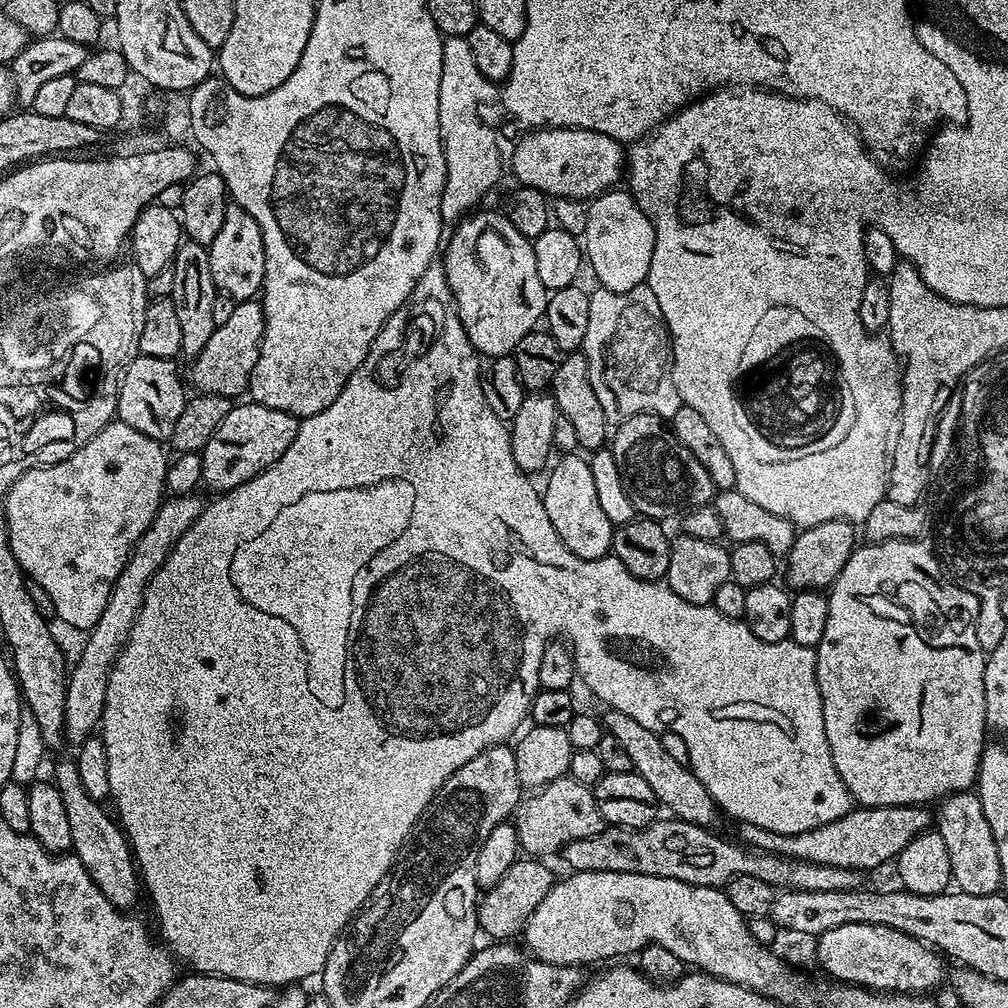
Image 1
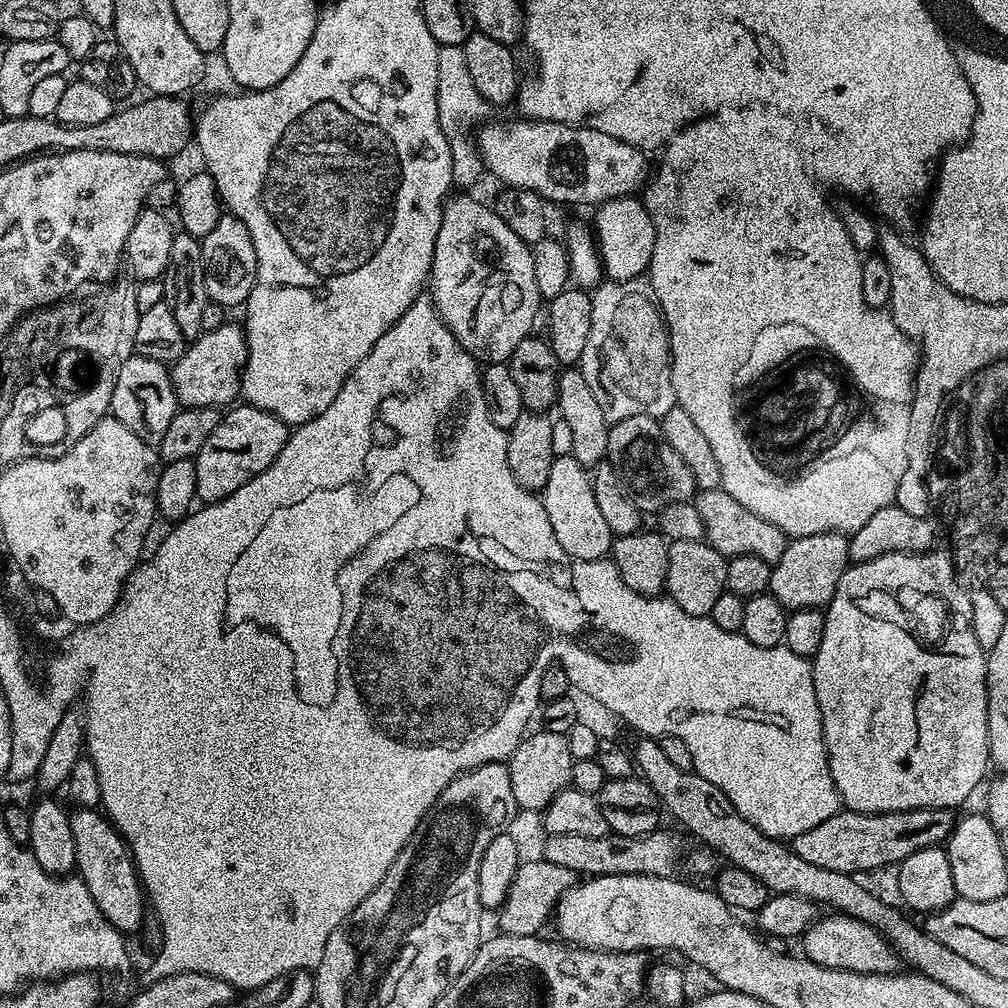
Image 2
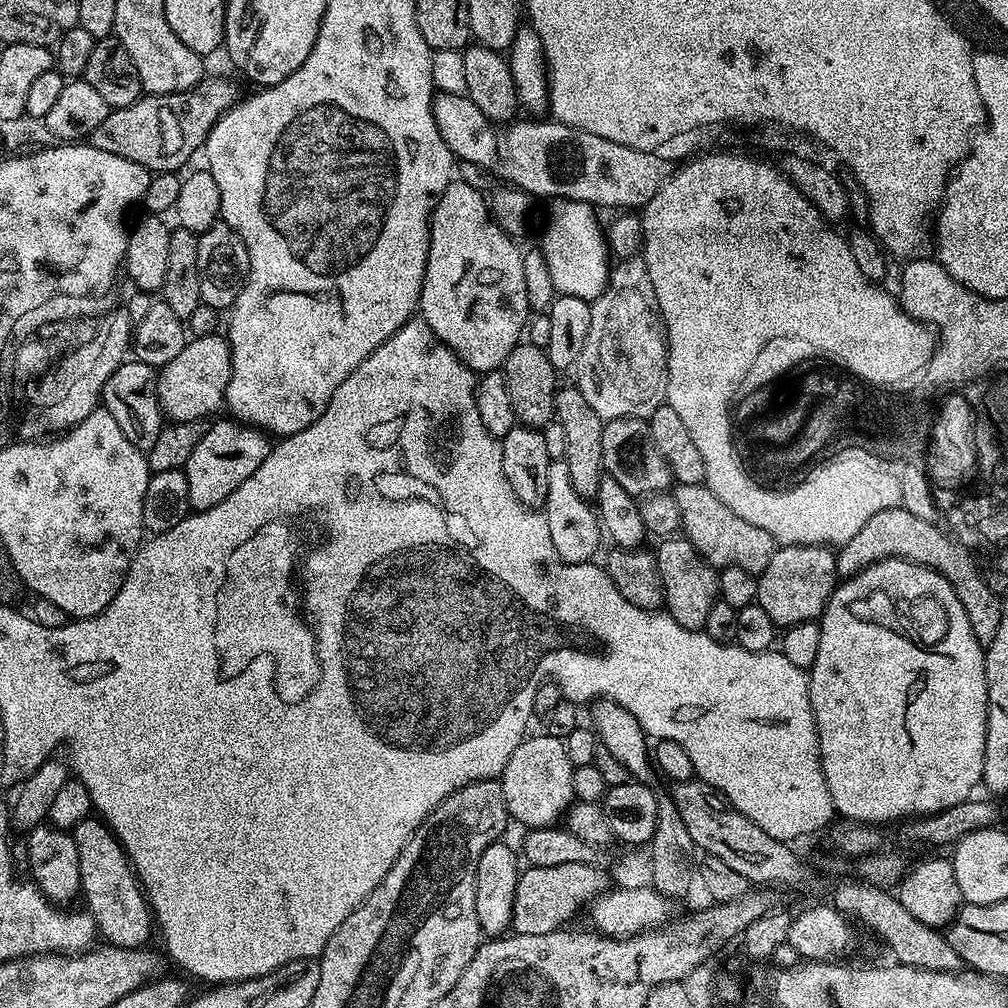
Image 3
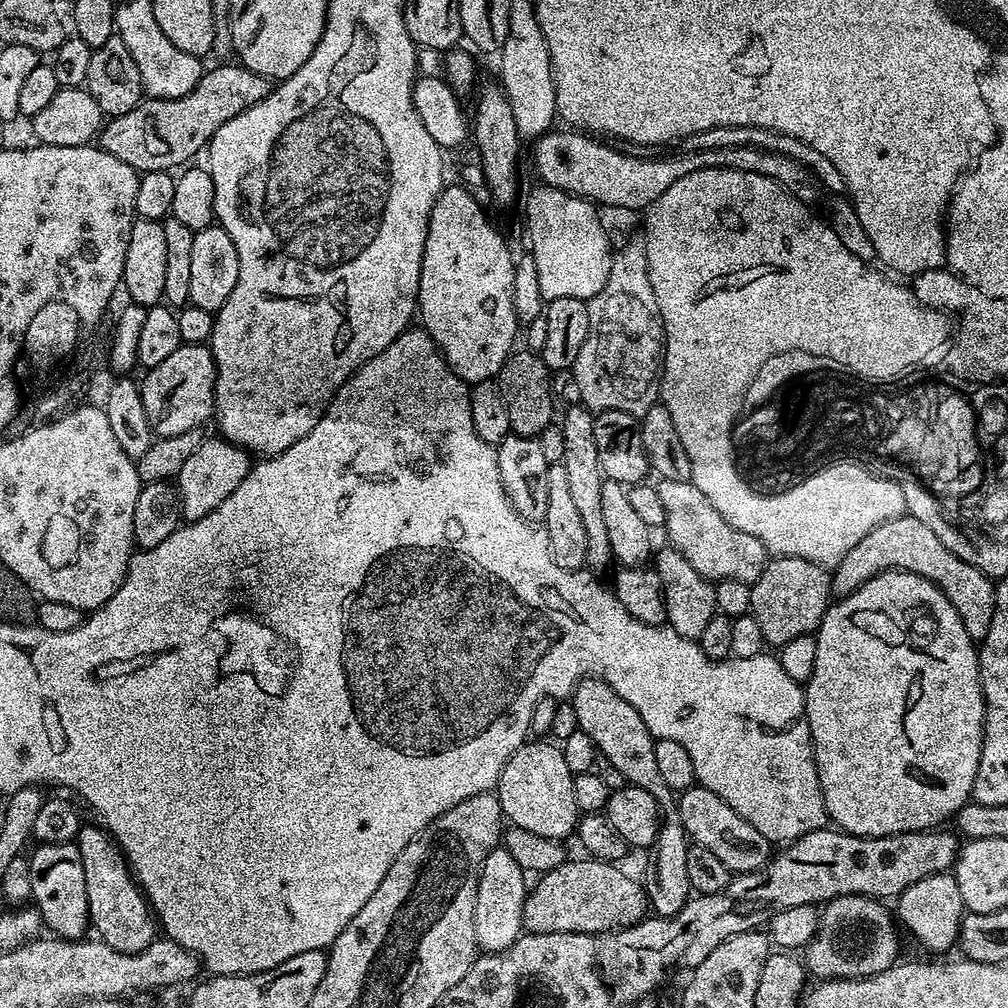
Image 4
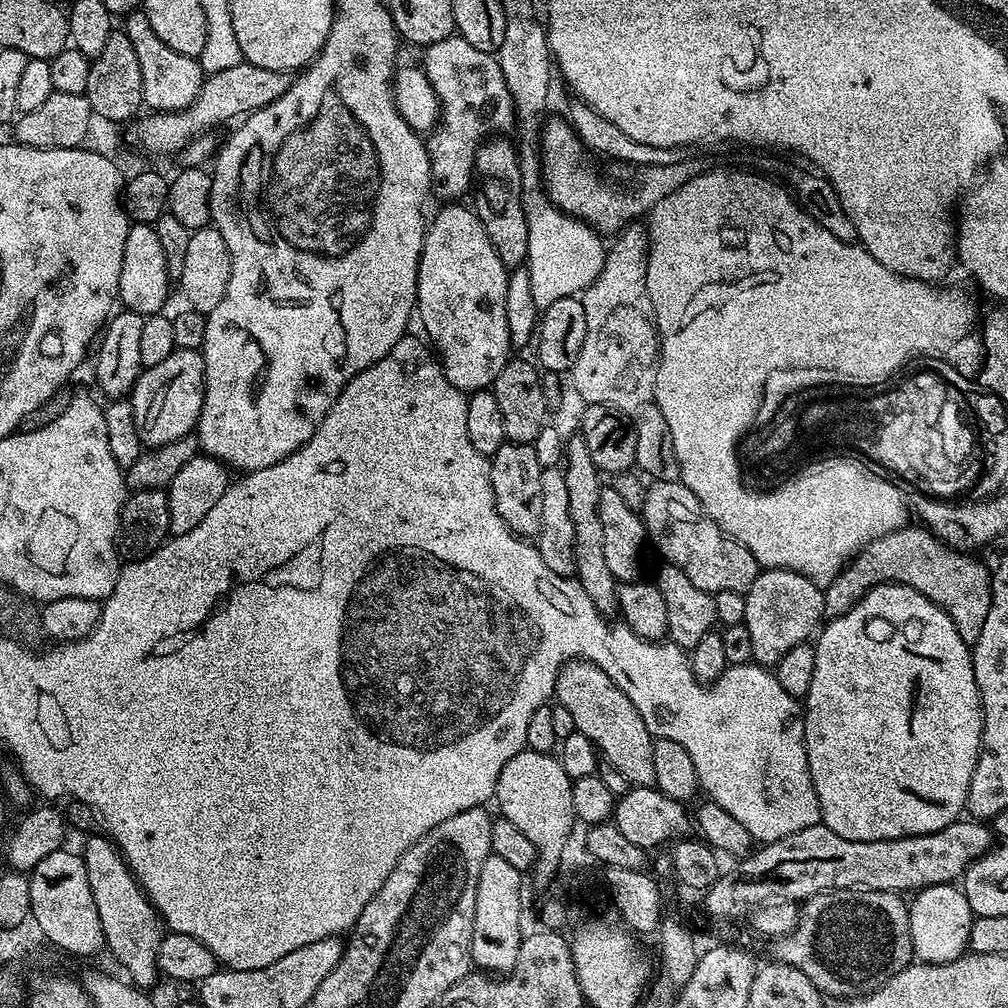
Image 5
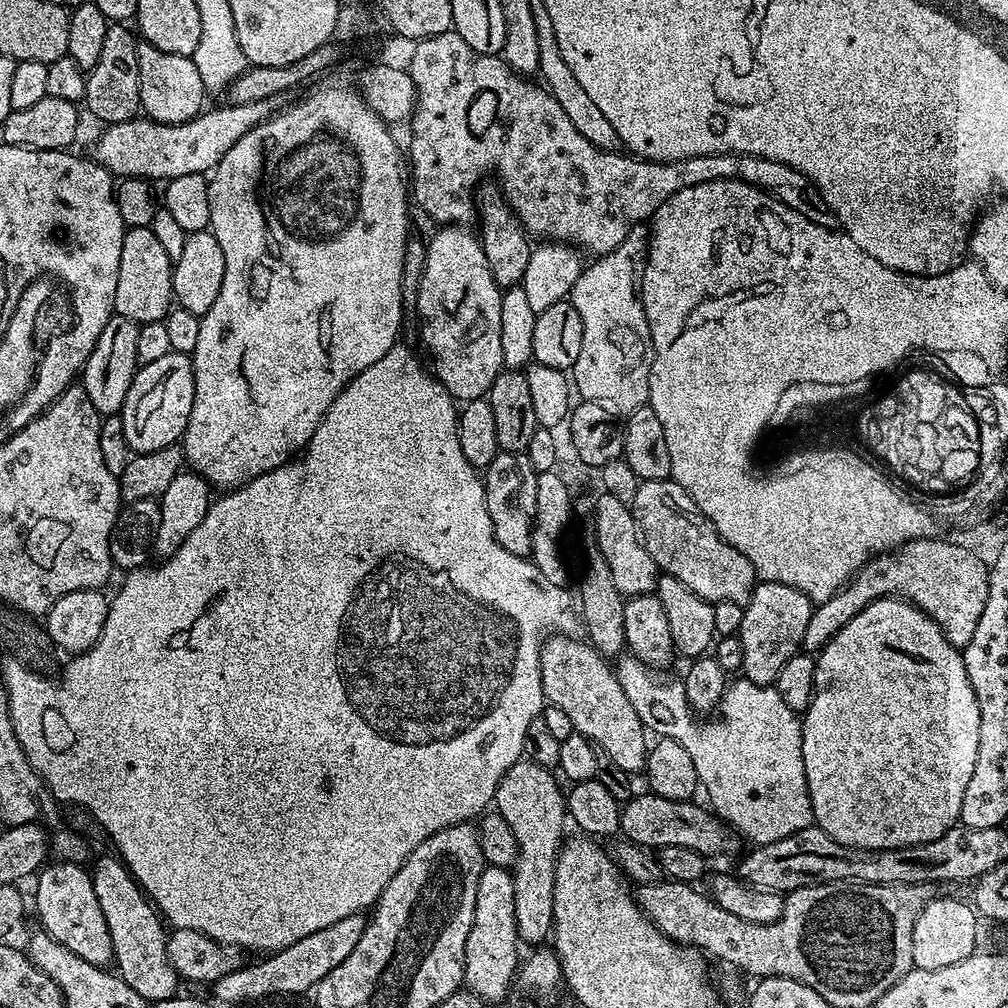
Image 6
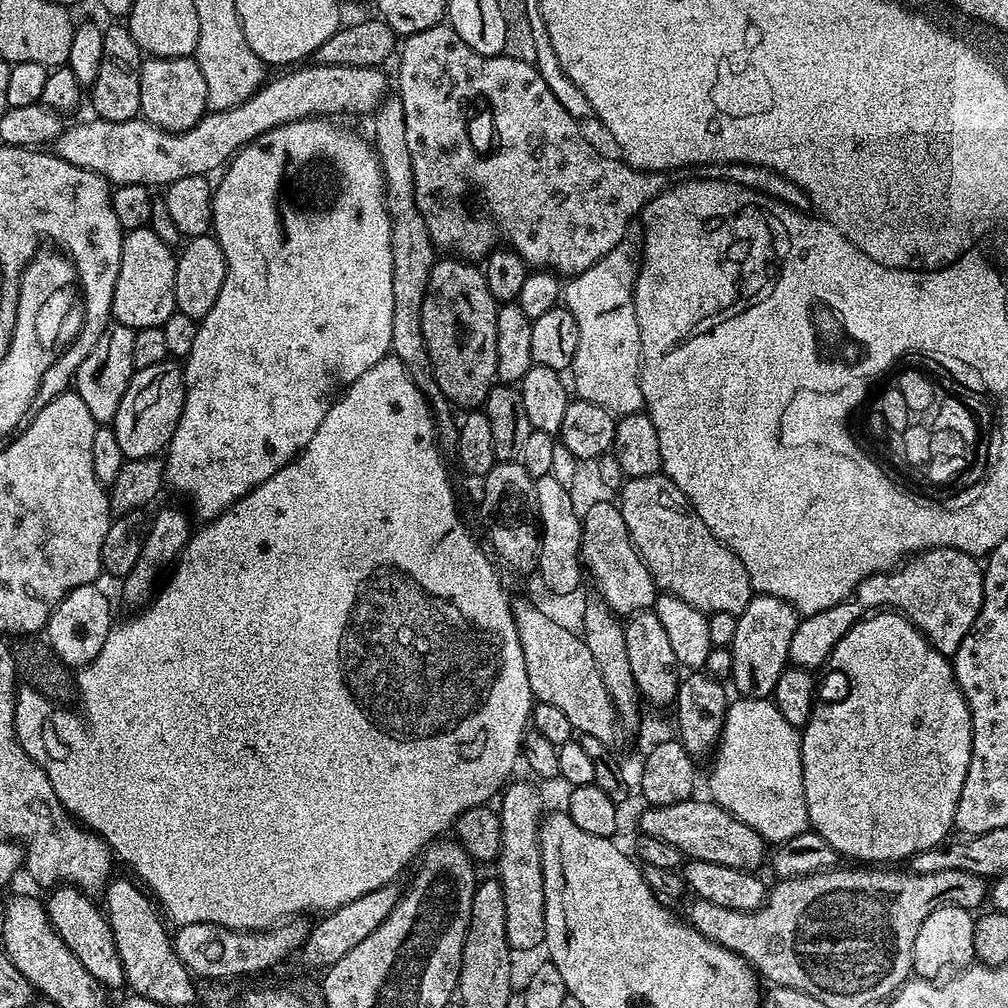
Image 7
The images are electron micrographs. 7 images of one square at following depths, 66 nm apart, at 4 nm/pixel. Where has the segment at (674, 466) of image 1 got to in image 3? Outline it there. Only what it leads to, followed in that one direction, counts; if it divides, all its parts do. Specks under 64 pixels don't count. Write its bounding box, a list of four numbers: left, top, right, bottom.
[602,416,674,498]

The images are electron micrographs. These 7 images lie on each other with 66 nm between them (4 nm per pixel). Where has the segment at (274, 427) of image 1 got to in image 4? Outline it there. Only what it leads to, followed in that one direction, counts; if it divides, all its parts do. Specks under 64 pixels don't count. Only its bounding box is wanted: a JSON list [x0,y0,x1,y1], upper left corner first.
[174,438,249,522]

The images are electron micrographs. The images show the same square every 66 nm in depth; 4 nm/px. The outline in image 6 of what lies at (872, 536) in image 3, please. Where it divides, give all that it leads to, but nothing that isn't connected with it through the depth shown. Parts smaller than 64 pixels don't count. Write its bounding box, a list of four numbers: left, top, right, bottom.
[803,536,989,651]

